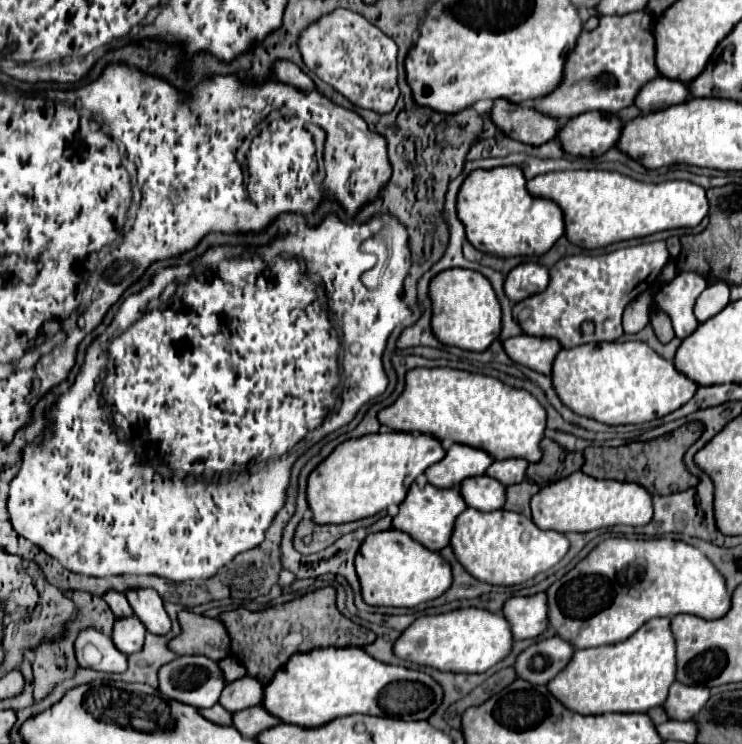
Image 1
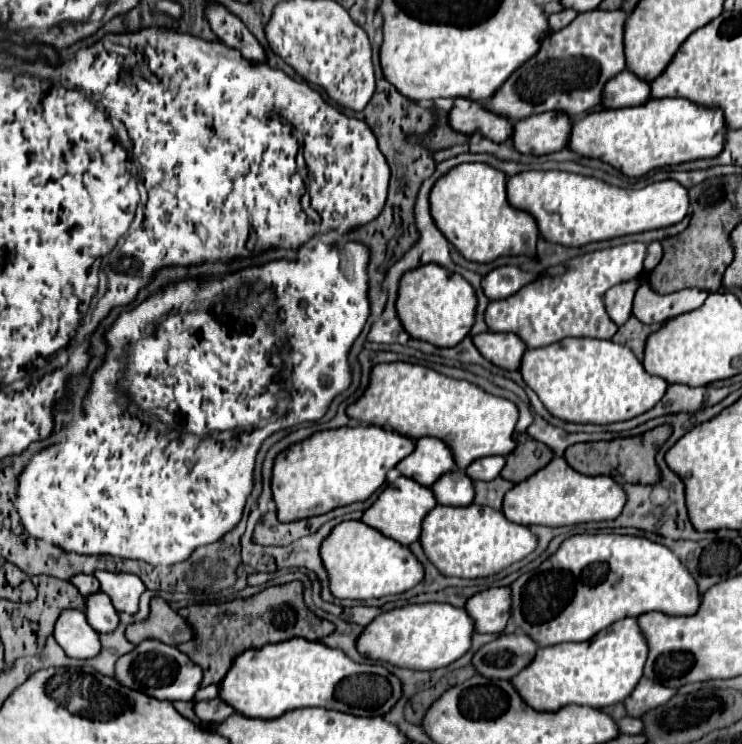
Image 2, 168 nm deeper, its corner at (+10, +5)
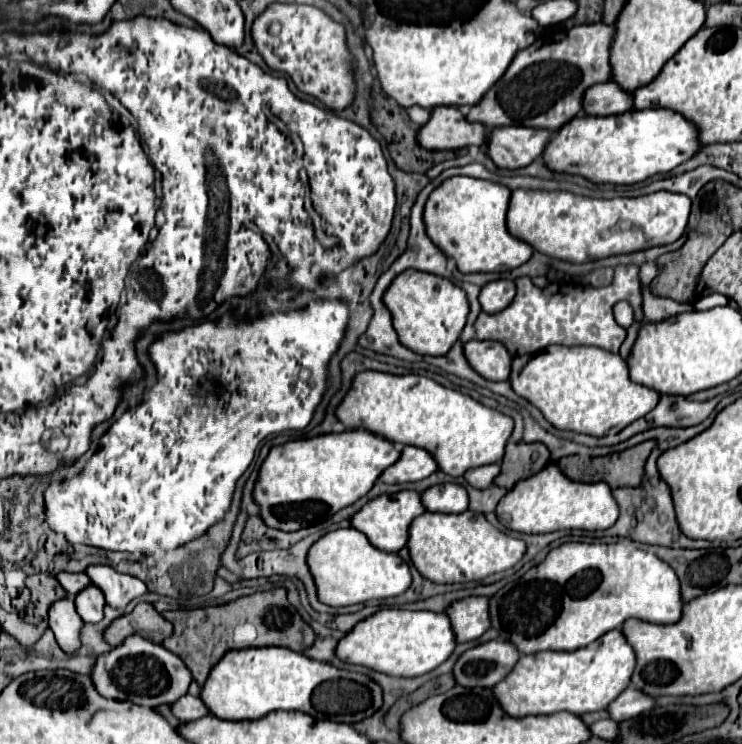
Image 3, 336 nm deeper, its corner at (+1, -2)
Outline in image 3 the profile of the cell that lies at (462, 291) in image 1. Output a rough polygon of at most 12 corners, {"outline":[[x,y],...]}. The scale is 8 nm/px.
{"outline":[[404,270],[382,302],[422,356],[460,338],[468,300],[446,278]]}

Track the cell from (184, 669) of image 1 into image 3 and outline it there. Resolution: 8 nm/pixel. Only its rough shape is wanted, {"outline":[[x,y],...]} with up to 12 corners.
{"outline":[[134,634],[90,670],[98,694],[156,708],[184,696],[176,654]]}

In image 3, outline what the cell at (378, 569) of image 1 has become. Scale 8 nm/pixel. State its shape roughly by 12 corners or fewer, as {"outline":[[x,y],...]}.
{"outline":[[340,528],[308,550],[316,596],[350,606],[406,592],[408,564]]}

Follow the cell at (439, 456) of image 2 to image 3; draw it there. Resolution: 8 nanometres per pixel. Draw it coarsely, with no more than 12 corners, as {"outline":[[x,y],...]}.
{"outline":[[404,446],[380,480],[416,482],[438,466],[426,450]]}

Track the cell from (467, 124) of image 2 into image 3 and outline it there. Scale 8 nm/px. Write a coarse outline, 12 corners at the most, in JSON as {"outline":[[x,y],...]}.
{"outline":[[438,106],[418,130],[424,150],[484,146],[482,124]]}

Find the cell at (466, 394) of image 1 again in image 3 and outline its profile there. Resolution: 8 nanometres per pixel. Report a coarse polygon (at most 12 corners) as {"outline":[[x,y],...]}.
{"outline":[[358,372],[336,418],[462,476],[512,418],[418,376]]}

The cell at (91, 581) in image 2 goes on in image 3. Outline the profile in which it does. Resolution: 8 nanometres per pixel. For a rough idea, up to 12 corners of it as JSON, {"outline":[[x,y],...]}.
{"outline":[[84,572],[56,576],[68,594],[78,594],[90,584]]}

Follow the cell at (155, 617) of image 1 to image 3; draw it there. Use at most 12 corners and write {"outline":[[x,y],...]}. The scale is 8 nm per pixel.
{"outline":[[88,566],[106,604],[126,606],[148,592],[142,580],[112,566]]}

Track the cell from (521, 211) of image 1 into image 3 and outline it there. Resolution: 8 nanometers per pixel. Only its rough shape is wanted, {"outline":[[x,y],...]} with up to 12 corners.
{"outline":[[452,176],[422,220],[462,274],[522,266],[506,230],[510,190]]}

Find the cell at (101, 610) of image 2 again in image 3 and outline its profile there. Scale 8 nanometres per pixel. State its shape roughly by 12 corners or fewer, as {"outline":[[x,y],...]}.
{"outline":[[94,584],[76,594],[84,622],[100,622],[106,604]]}

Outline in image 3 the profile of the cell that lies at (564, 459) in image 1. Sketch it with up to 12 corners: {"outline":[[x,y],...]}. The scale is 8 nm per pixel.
{"outline":[[508,442],[496,486],[510,490],[550,462],[544,444]]}

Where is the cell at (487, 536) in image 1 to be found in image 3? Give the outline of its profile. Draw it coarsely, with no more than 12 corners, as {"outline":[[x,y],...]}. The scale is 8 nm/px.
{"outline":[[422,514],[406,546],[436,584],[512,568],[522,540],[484,516]]}

